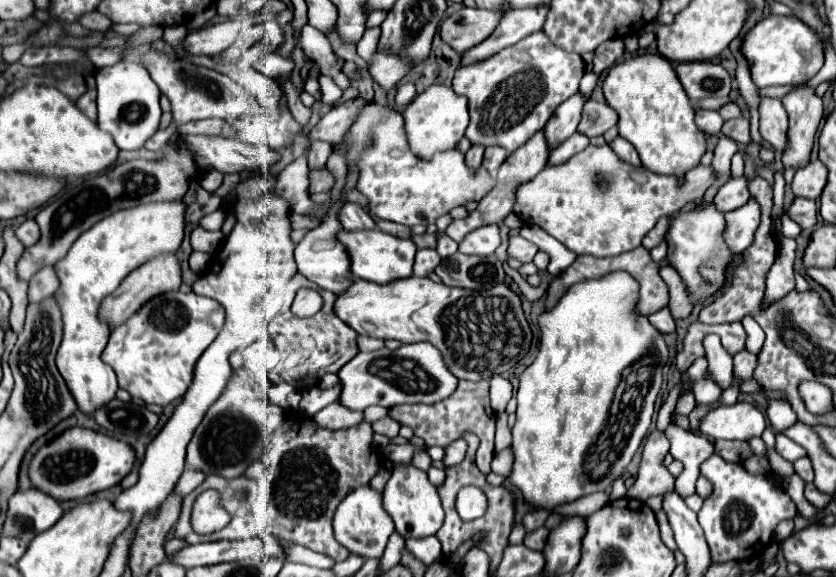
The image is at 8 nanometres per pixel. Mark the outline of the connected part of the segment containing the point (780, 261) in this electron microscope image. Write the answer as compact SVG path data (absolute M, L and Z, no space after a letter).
M782 238L776 260L766 274L766 296L762 301L762 307L774 304L774 300L776 302L782 300L788 292L794 290L794 270L792 270L794 254L796 242L792 238Z

